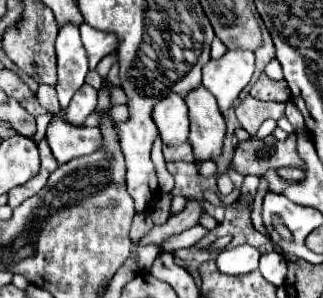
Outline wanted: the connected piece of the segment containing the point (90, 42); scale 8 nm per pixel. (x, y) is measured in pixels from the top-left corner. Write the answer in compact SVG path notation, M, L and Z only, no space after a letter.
M82 24L80 26L80 34L82 34L82 44L86 48L88 60L90 60L90 70L96 68L96 64L106 56L112 54L116 50L116 36L110 32L100 32L94 30L90 24Z

